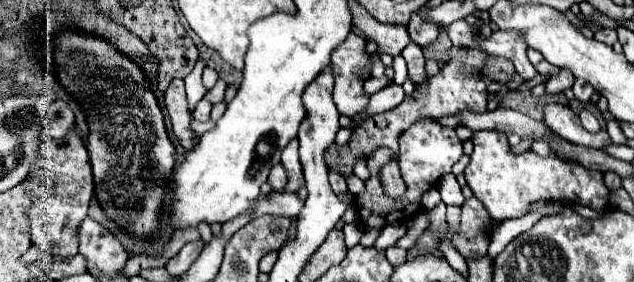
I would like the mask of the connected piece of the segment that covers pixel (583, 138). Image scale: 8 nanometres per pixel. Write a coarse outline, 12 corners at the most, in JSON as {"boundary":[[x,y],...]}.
{"boundary":[[567,105],[545,107],[545,125],[573,145],[605,149],[605,129],[589,133]]}

